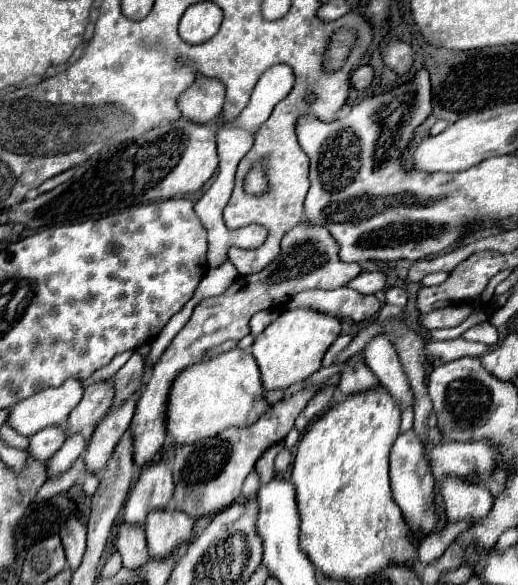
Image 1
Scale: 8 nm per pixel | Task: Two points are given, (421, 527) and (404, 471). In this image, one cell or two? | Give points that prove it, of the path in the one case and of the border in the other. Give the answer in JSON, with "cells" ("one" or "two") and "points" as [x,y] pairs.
{"cells":"one","points":[[414,500]]}

